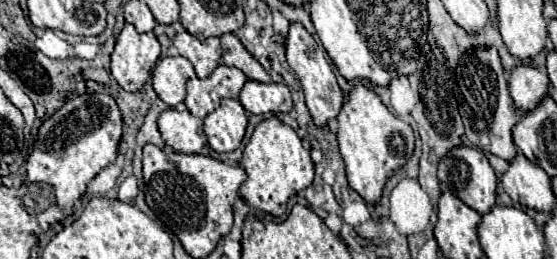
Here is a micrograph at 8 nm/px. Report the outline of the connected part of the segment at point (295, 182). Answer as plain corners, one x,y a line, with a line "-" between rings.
277,116
263,120
253,130
251,140
247,142
243,156
239,160
239,166
247,172
247,180
239,188
239,196
251,208
271,214
275,218
287,212
287,202
293,194
311,186
315,174
315,166
311,162
309,150
303,148
297,132
291,126
283,124

